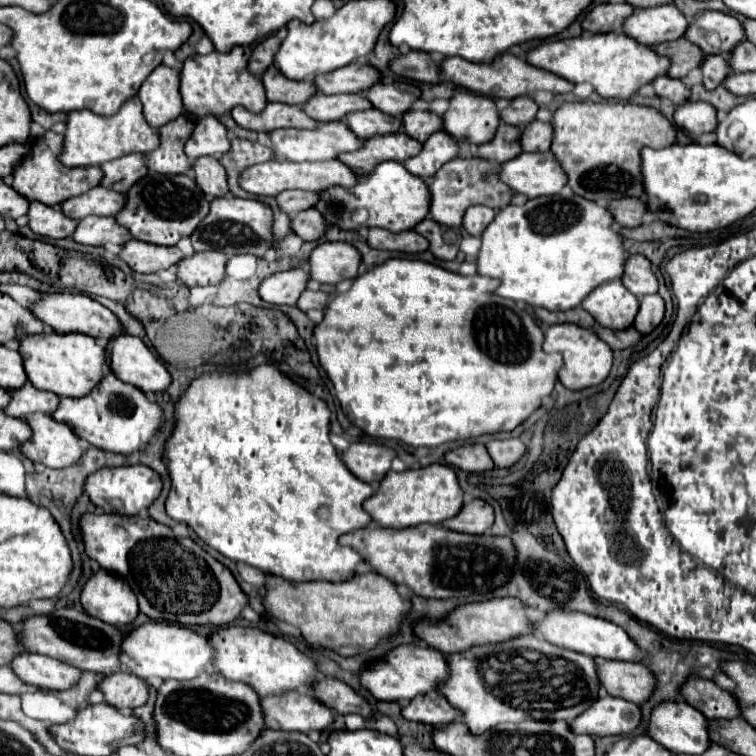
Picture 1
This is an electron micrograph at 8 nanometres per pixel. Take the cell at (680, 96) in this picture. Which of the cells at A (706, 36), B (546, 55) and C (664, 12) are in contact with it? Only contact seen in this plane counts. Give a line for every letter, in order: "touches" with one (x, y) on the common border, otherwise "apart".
A: apart
B: touches (658, 77)
C: apart

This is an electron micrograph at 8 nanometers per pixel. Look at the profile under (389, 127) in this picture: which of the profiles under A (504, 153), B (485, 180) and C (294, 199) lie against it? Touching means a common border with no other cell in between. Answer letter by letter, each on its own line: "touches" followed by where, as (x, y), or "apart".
A: apart
B: apart
C: apart

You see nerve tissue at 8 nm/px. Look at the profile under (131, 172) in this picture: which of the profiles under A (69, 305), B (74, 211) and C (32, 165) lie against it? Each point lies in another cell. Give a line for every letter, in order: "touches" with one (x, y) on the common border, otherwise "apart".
A: apart
B: touches (112, 189)
C: touches (102, 174)

